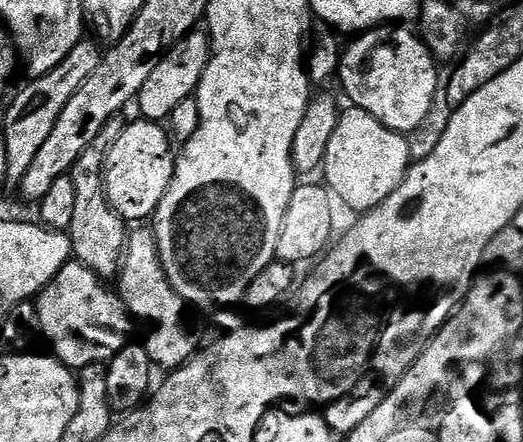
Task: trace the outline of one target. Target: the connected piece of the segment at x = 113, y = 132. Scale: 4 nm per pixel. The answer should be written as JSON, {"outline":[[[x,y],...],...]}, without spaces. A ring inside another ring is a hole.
{"outline":[[[116,117],[111,119],[97,133],[97,141],[77,157],[77,161],[71,166],[70,176],[73,186],[77,189],[77,202],[73,213],[73,225],[70,229],[71,254],[80,263],[84,263],[88,269],[104,281],[111,281],[119,274],[119,268],[123,266],[123,253],[127,249],[128,224],[109,205],[107,191],[103,188],[103,168],[107,166],[107,150],[121,137],[125,126],[124,120]]]}

